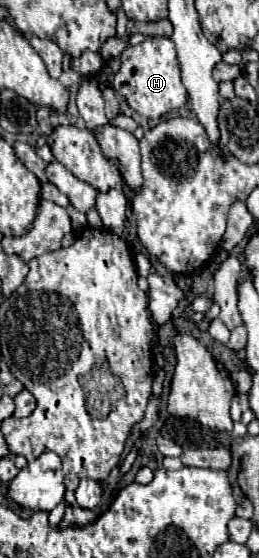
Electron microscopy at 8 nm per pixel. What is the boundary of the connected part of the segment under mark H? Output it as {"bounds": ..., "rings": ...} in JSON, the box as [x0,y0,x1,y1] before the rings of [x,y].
{"bounds":[112,37,188,119],"rings":[[[152,37],[152,39],[142,41],[136,47],[126,47],[120,61],[122,61],[122,67],[114,75],[112,85],[116,93],[122,95],[126,103],[140,115],[158,119],[188,103],[188,93],[180,79],[180,67],[178,67],[178,57],[176,57],[172,39]]]}

